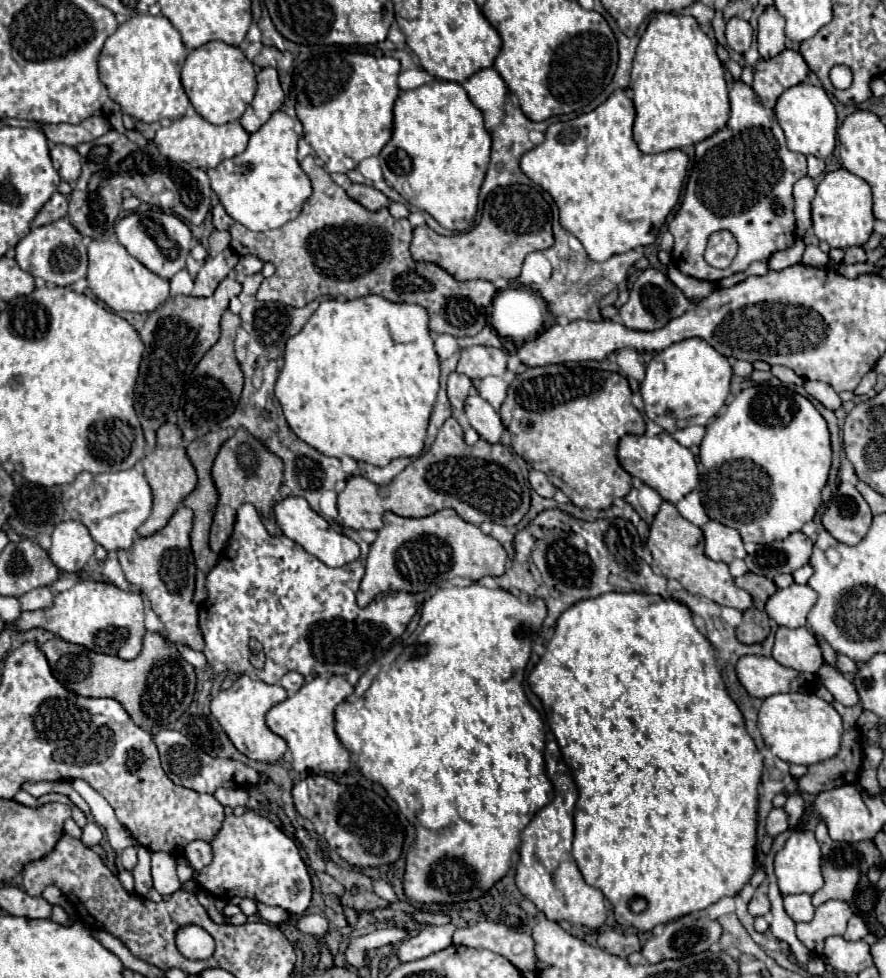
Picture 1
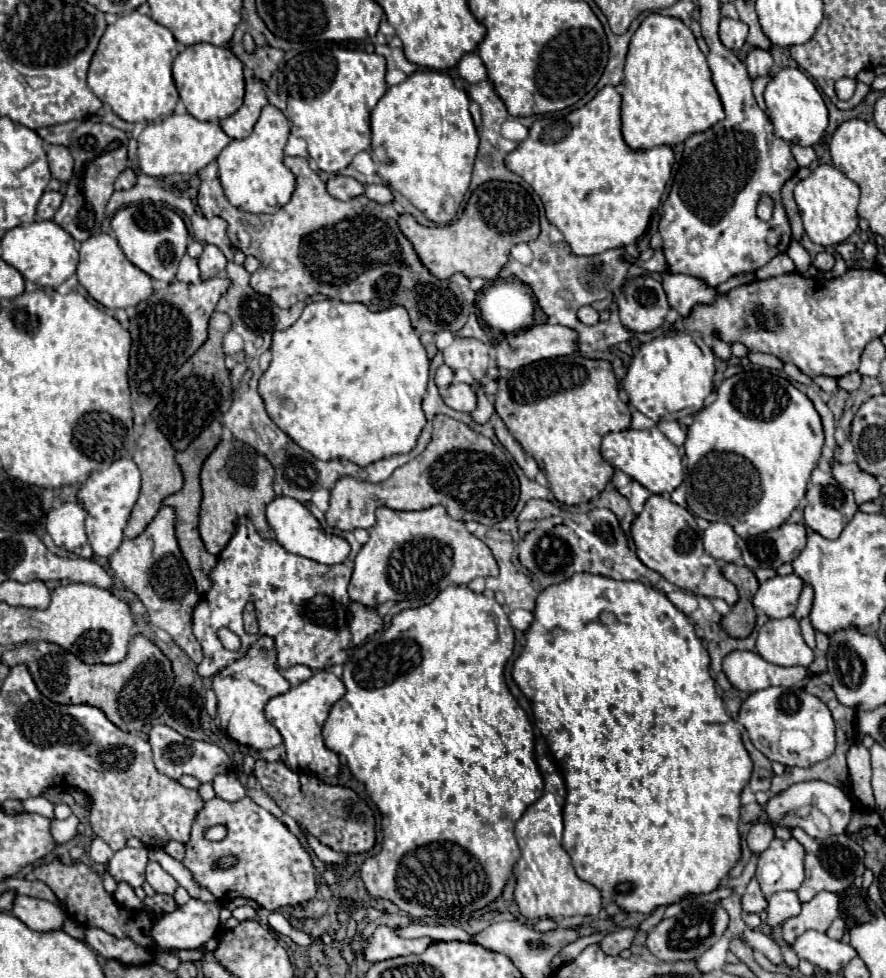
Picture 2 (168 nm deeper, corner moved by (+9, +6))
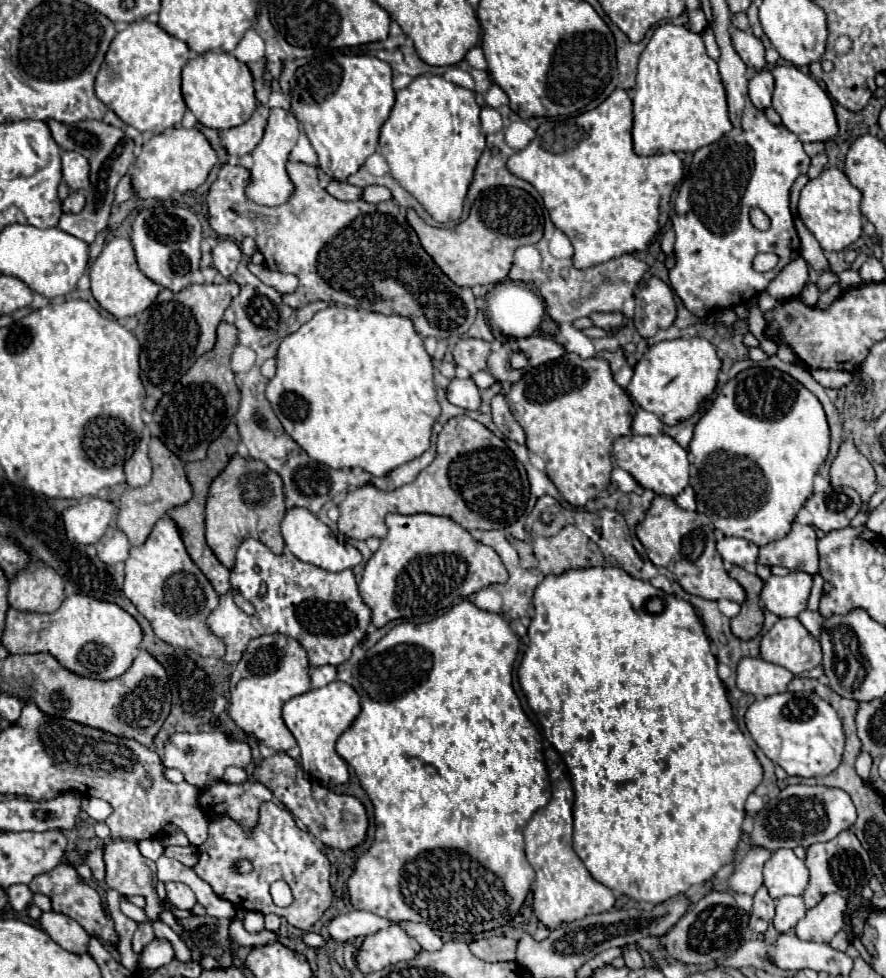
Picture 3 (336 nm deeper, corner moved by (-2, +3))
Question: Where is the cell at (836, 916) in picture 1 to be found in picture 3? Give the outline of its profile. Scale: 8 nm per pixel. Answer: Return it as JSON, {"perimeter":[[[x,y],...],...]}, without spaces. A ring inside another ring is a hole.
{"perimeter":[[[825,894],[823,900],[807,910],[795,926],[799,940],[813,940],[829,944],[831,938],[843,928],[843,916],[847,910],[847,900],[839,894]]]}

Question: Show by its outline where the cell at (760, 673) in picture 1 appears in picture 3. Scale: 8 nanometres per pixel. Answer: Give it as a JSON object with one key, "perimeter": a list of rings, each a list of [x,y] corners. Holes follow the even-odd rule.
{"perimeter":[[[743,658],[737,666],[737,688],[753,696],[773,696],[787,692],[793,674],[761,658]]]}

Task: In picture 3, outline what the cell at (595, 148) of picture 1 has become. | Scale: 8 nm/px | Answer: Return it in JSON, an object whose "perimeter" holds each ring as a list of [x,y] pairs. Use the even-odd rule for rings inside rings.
{"perimeter":[[[617,88],[595,110],[575,118],[547,120],[537,128],[537,136],[507,160],[507,170],[533,184],[541,194],[551,222],[571,240],[575,248],[573,266],[579,270],[623,254],[643,252],[660,230],[660,215],[671,209],[671,195],[683,176],[683,162],[673,152],[637,156],[633,152],[632,126],[632,100],[623,88]]]}

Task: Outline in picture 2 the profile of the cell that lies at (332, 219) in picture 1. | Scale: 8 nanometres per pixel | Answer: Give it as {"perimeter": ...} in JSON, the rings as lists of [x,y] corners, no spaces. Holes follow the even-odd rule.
{"perimeter":[[[286,157],[284,165],[294,173],[296,177],[296,191],[292,199],[278,209],[274,215],[252,215],[238,211],[228,203],[224,197],[222,185],[218,179],[214,181],[202,181],[198,191],[198,205],[204,213],[204,217],[222,217],[228,221],[228,237],[236,249],[240,249],[244,255],[254,255],[260,261],[260,267],[250,277],[250,287],[266,297],[270,297],[278,307],[288,309],[294,303],[302,301],[304,295],[322,293],[326,297],[338,297],[340,301],[352,303],[364,303],[372,311],[388,309],[392,305],[404,305],[410,313],[412,325],[418,333],[430,331],[442,331],[448,329],[452,333],[460,331],[468,315],[474,311],[476,303],[476,291],[470,289],[470,279],[462,273],[452,275],[450,279],[436,279],[430,275],[430,271],[420,263],[418,255],[414,253],[412,243],[402,235],[398,229],[398,213],[392,207],[392,203],[380,205],[370,201],[366,195],[354,197],[350,201],[334,199],[326,191],[326,183],[318,177],[316,171],[310,169],[306,157]]]}

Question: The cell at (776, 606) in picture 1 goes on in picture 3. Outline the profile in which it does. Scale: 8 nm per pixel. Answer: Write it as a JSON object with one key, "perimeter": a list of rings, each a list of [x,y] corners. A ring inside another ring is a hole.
{"perimeter":[[[795,570],[785,576],[771,576],[761,590],[761,602],[779,618],[797,616],[801,610],[807,608],[809,592],[811,576],[807,572]]]}

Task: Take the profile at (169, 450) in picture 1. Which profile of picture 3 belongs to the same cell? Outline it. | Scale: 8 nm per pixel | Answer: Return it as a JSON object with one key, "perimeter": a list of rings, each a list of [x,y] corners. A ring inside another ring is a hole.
{"perimeter":[[[151,438],[151,442],[149,442],[149,458],[153,462],[153,478],[151,478],[151,482],[147,486],[139,486],[139,488],[129,488],[127,486],[123,490],[121,500],[119,500],[119,512],[117,512],[115,526],[121,532],[125,532],[131,546],[141,546],[147,540],[147,536],[151,534],[155,522],[159,518],[163,518],[169,508],[181,506],[187,500],[191,500],[191,496],[193,496],[191,484],[189,484],[189,480],[185,476],[185,470],[183,470],[183,462],[173,452],[169,452],[167,446],[159,438]]]}

